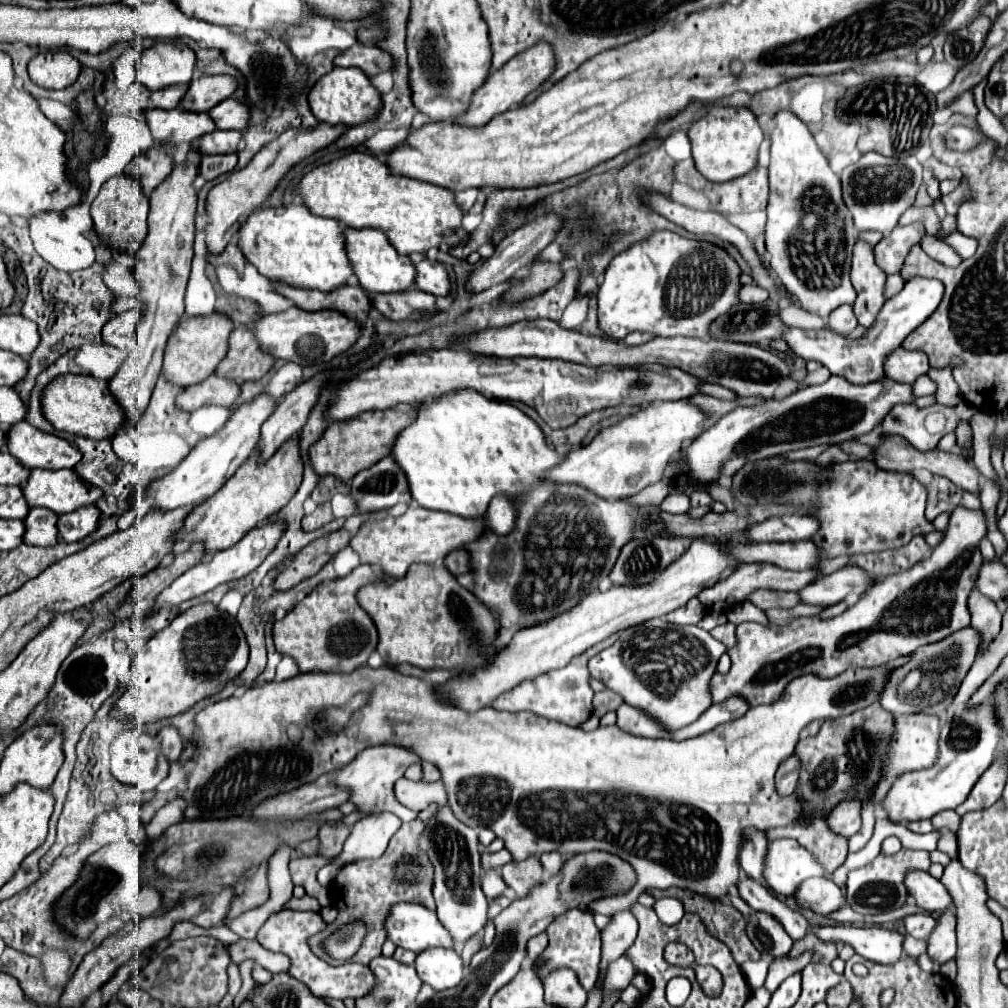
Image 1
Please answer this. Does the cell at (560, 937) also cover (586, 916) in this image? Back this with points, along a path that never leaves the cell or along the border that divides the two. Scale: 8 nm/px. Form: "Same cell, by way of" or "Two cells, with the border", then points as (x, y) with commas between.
Same cell, by way of (562, 934)

